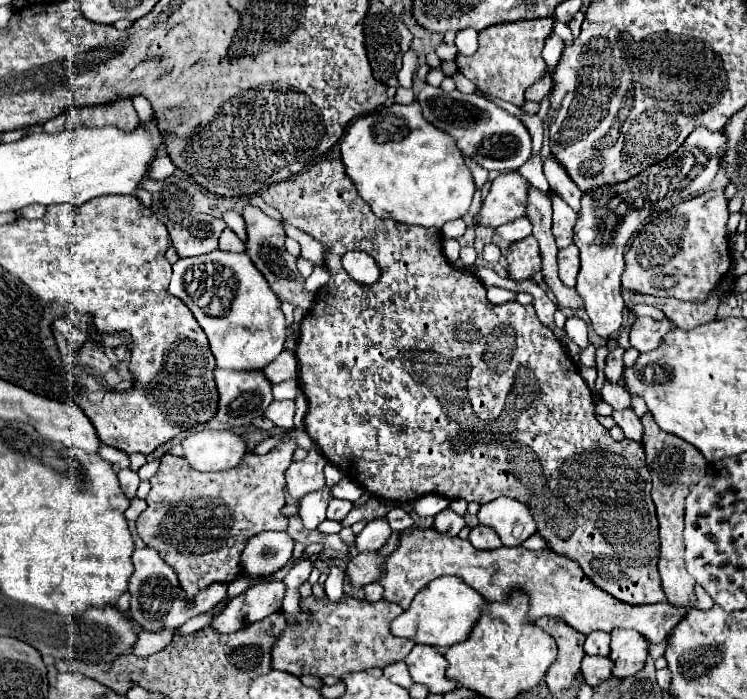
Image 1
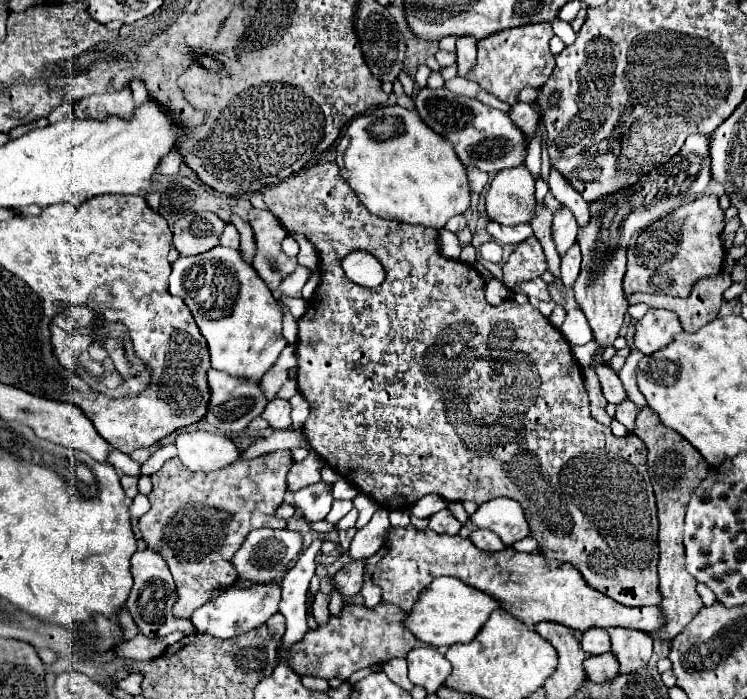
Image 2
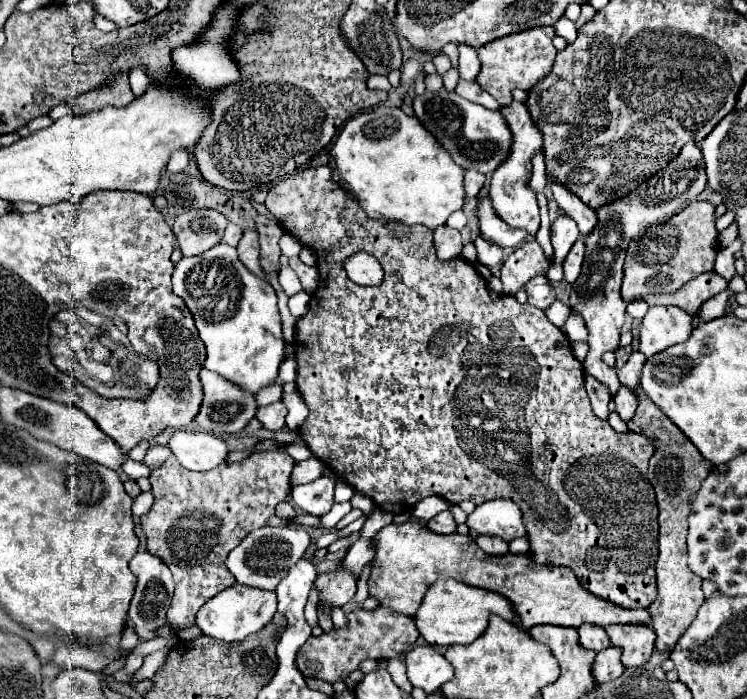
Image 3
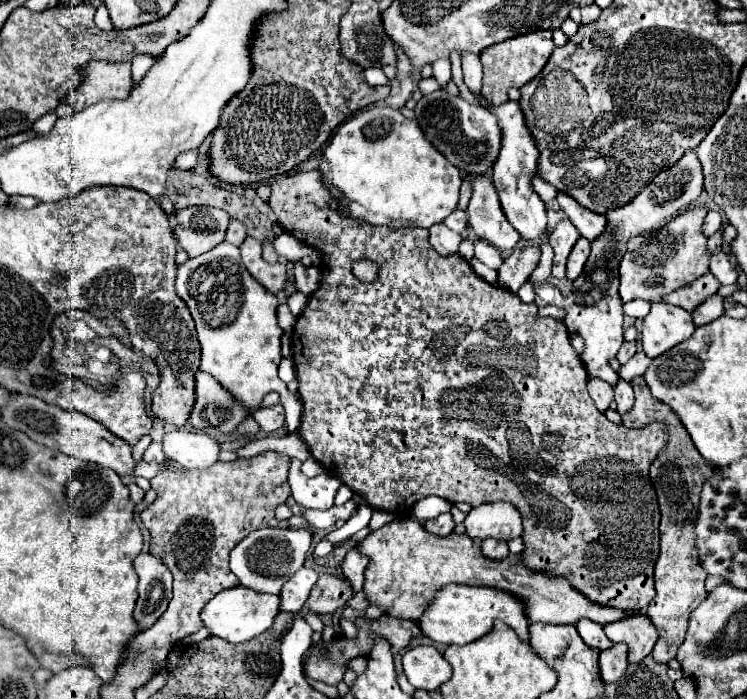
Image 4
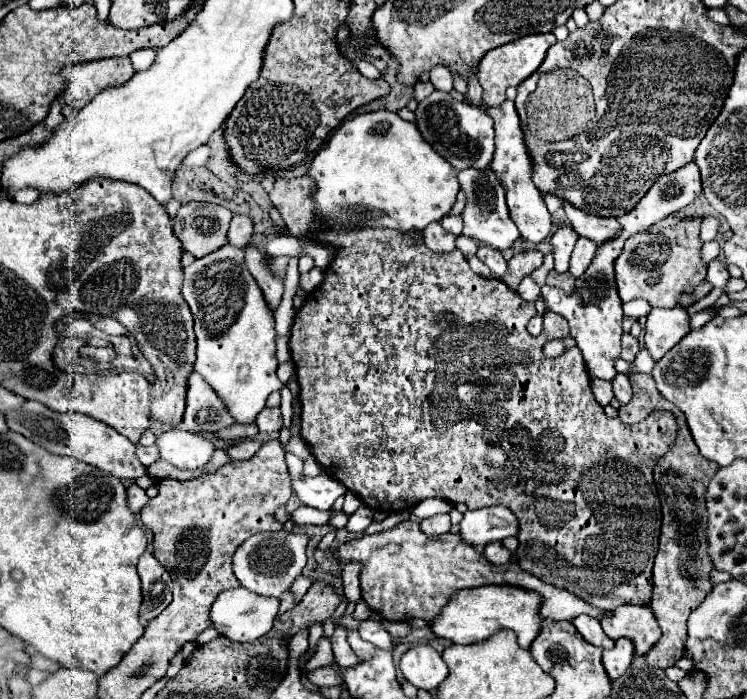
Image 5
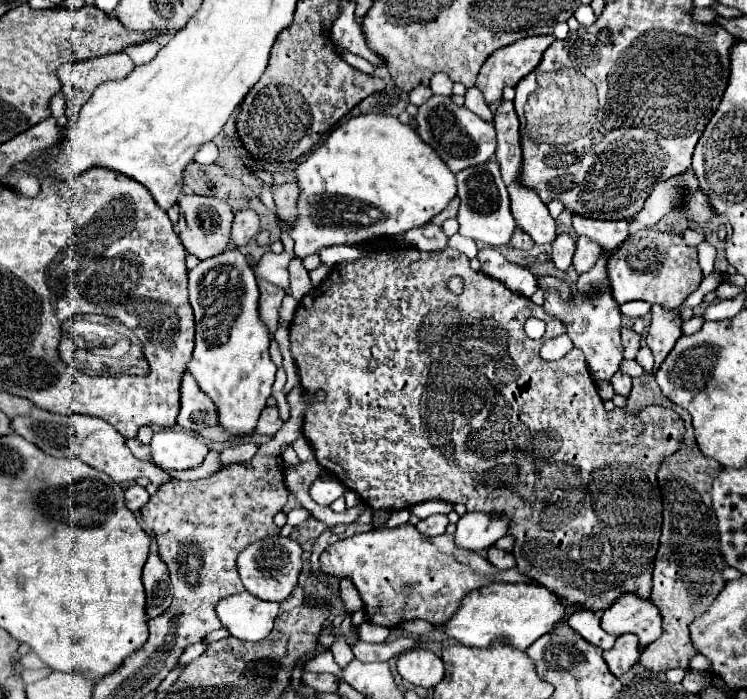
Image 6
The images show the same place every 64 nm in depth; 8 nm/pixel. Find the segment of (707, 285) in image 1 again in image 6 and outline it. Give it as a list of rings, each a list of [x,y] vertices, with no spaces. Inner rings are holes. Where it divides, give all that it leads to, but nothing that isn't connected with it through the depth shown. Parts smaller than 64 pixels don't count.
[[[650,228],[632,234],[614,254],[610,254],[606,272],[612,288],[612,298],[618,304],[630,300],[646,300],[664,308],[676,308],[702,282],[702,270],[698,266],[696,248],[688,248],[682,236]]]

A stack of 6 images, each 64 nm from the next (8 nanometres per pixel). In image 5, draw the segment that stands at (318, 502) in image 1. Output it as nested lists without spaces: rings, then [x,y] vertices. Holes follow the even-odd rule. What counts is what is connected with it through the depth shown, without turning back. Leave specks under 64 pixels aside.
[[[286,454],[286,464],[294,492],[302,500],[302,504],[318,510],[330,510],[334,500],[346,494],[344,484],[340,484],[340,480],[328,476],[326,472],[322,472],[316,478],[303,478],[303,460],[294,454]]]

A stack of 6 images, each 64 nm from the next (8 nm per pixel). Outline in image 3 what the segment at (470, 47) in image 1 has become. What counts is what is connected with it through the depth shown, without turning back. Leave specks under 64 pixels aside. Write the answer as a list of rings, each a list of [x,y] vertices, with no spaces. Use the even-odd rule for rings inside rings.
[[[460,46],[460,66],[458,66],[460,78],[466,82],[476,82],[478,74],[480,74],[480,60],[474,48],[468,46]]]

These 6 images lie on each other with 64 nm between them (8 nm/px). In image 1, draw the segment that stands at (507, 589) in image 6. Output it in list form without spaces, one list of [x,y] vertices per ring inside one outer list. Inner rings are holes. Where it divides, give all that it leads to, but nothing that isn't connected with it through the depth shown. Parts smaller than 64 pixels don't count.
[[[440,576],[416,594],[410,608],[404,610],[404,614],[400,614],[390,628],[396,636],[412,638],[416,644],[448,648],[452,644],[468,640],[470,632],[480,620],[480,612],[488,604],[490,602],[484,600],[484,596],[480,596],[474,588],[468,588],[468,584],[464,584],[460,578]]]

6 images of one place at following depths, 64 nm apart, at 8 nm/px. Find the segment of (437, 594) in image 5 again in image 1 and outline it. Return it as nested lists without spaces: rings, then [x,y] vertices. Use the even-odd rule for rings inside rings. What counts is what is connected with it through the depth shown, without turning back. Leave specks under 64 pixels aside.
[[[408,528],[400,532],[400,546],[384,560],[380,584],[384,586],[384,600],[396,602],[404,610],[410,606],[418,590],[422,590],[428,582],[438,576],[458,576],[468,586],[472,586],[478,594],[482,594],[490,602],[506,602],[512,592],[520,590],[528,596],[528,618],[530,622],[550,616],[560,618],[570,624],[574,630],[588,634],[594,630],[612,632],[614,628],[632,628],[646,636],[648,642],[662,642],[670,630],[678,624],[686,610],[672,608],[668,602],[646,604],[646,606],[628,606],[604,590],[592,586],[592,582],[584,576],[582,568],[564,556],[556,556],[550,550],[524,550],[518,548],[498,548],[498,550],[476,550],[470,540],[452,538],[448,534],[440,534],[434,528],[418,530]]]

